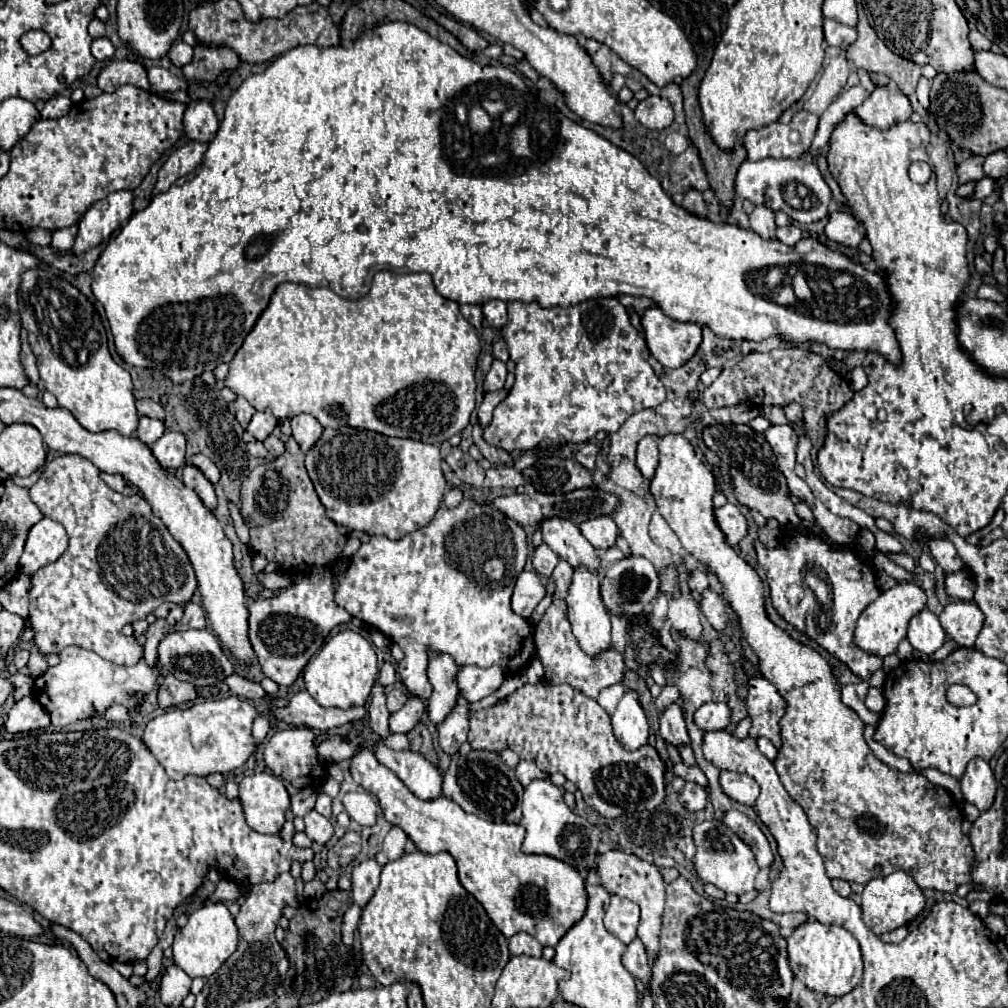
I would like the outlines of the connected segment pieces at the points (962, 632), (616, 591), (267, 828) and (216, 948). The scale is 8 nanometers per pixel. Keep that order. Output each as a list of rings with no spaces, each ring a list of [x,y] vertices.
[[[951,602],[943,608],[939,620],[951,640],[971,648],[983,628],[985,616],[975,602]]]
[[[629,556],[615,562],[601,580],[601,600],[605,610],[611,618],[635,618],[645,612],[645,608],[657,598],[659,594],[659,576],[653,564],[641,556]]]
[[[269,772],[245,776],[239,782],[239,800],[247,824],[261,834],[277,834],[285,824],[289,794],[283,782]]]
[[[215,902],[193,910],[189,914],[187,926],[177,930],[175,942],[173,942],[173,962],[191,978],[197,978],[197,976],[207,978],[227,962],[227,958],[237,950],[237,946],[239,946],[239,934],[237,934],[233,916],[225,904]]]

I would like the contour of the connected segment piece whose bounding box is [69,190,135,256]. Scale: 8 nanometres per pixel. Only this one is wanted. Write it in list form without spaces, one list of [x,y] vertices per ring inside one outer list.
[[[119,190],[111,192],[105,200],[95,202],[79,220],[79,230],[69,252],[79,256],[105,242],[123,222],[129,220],[133,214],[133,200],[133,190]]]

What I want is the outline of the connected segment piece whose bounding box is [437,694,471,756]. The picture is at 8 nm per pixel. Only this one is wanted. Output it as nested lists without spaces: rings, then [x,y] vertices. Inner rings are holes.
[[[457,696],[457,702],[453,710],[447,714],[447,718],[437,726],[439,732],[439,744],[447,754],[455,754],[459,746],[467,740],[469,732],[469,710],[471,702],[465,696]]]

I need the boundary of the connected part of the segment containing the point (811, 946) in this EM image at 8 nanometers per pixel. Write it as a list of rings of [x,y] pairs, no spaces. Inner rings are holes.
[[[805,922],[787,938],[789,964],[793,974],[813,992],[825,996],[845,996],[863,980],[863,962],[859,942],[837,924]]]

